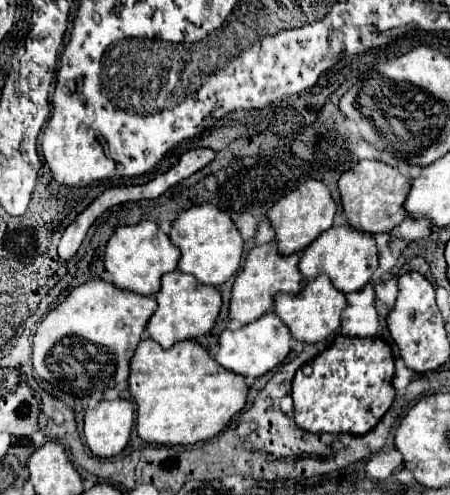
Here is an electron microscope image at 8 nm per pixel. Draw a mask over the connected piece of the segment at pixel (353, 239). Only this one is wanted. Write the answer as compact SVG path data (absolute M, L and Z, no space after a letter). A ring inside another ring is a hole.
M337 227L337 229L323 231L305 251L301 251L299 271L303 279L315 279L319 275L327 275L335 289L339 289L341 293L353 293L369 283L373 271L379 265L377 253L379 251L371 235L359 233L351 227Z

